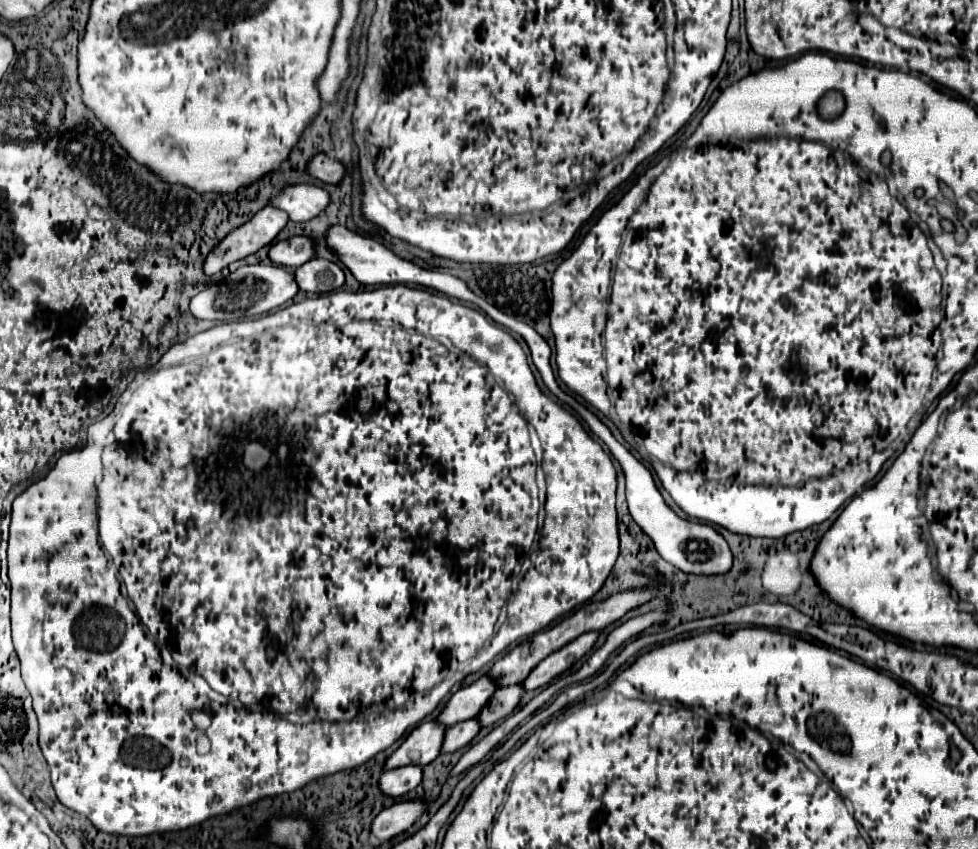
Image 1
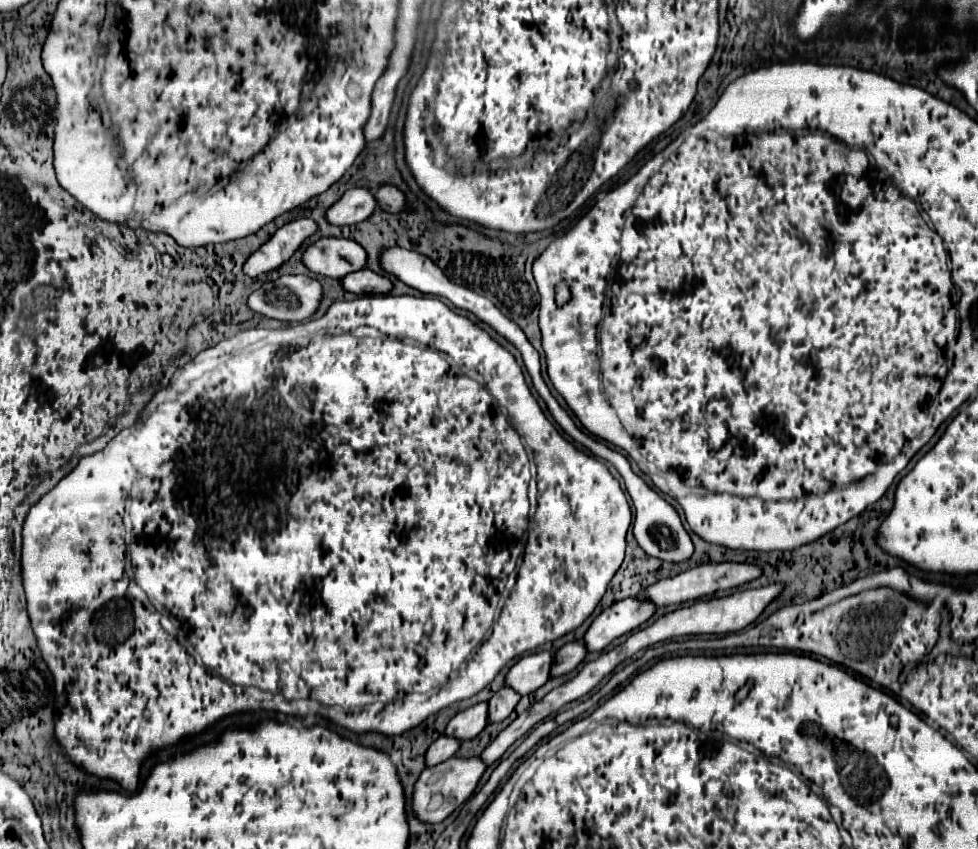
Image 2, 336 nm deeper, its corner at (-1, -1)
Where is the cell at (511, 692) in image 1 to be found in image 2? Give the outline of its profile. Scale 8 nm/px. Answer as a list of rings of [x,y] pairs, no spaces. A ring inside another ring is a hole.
[[[583,642],[565,644],[565,646],[555,654],[555,662],[553,662],[551,676],[561,676],[561,674],[567,674],[567,672],[575,670],[585,658],[587,658],[587,648],[585,648]]]

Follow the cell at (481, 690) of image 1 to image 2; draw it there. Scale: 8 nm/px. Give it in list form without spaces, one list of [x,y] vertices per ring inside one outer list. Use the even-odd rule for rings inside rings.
[[[537,652],[521,658],[507,674],[507,686],[511,686],[521,696],[535,692],[541,688],[551,674],[553,654],[551,652]]]

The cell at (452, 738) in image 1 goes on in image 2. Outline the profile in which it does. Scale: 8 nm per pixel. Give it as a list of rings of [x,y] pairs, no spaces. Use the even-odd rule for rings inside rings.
[[[509,686],[501,688],[489,700],[489,722],[501,722],[501,720],[505,720],[513,712],[513,708],[517,706],[519,700],[521,700],[521,694],[513,692],[513,688],[509,688]]]

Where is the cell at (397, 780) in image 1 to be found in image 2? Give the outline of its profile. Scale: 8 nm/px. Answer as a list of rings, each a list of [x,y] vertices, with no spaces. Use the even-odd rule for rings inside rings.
[[[441,736],[427,750],[427,766],[435,766],[435,764],[455,756],[459,746],[461,746],[461,740],[453,738],[453,736]]]

